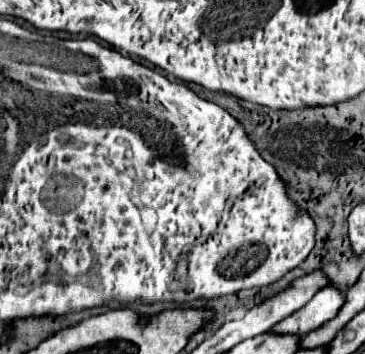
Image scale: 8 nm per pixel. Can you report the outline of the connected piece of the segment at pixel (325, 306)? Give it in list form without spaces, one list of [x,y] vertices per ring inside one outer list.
[[[328,285],[328,287],[320,289],[320,293],[316,293],[312,297],[312,301],[308,301],[308,305],[304,305],[296,313],[292,313],[292,317],[286,317],[278,325],[274,325],[272,331],[282,331],[282,333],[316,331],[316,329],[320,329],[320,325],[334,319],[344,303],[346,303],[346,293],[336,289],[334,285]]]

